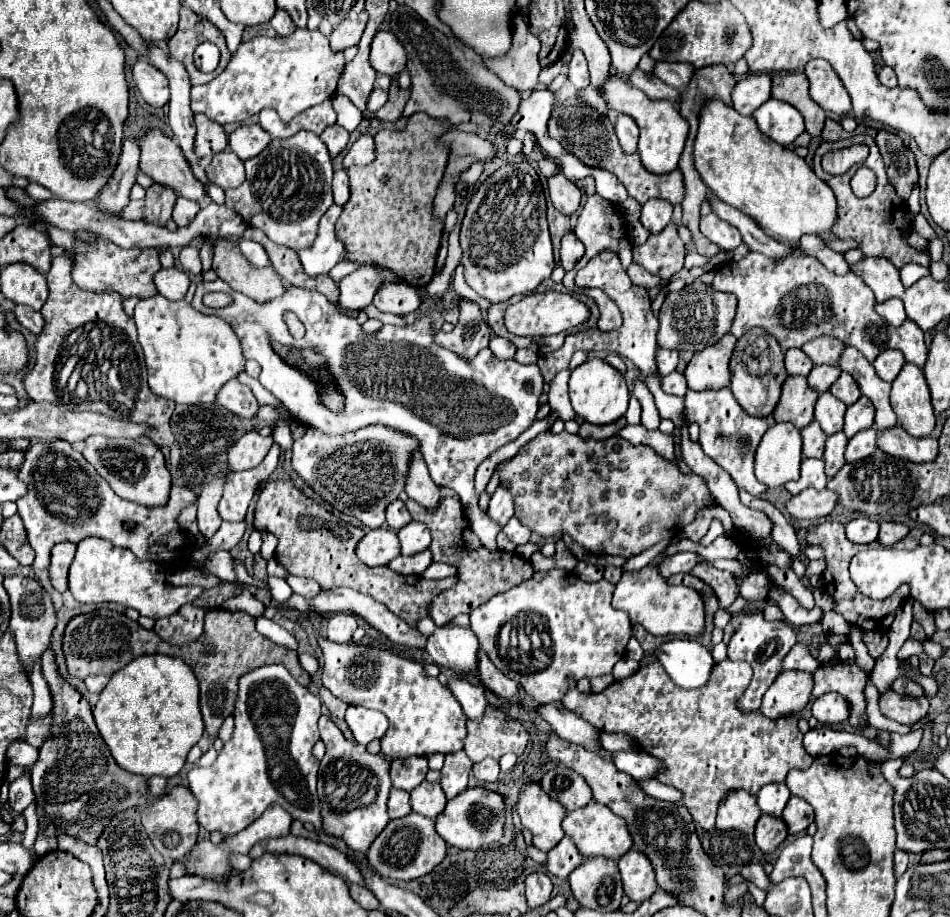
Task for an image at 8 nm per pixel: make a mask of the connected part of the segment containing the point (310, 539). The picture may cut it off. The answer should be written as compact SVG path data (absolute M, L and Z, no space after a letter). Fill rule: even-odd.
M269 480L259 494L255 508L255 526L277 536L277 562L295 576L313 578L319 582L321 590L331 590L335 586L347 586L361 594L369 594L377 602L385 604L393 614L403 618L409 626L415 626L419 618L427 616L427 606L445 588L451 588L457 580L427 580L423 576L401 576L389 566L369 568L355 556L355 546L365 536L365 530L339 520L327 512L319 502L307 498L293 480Z

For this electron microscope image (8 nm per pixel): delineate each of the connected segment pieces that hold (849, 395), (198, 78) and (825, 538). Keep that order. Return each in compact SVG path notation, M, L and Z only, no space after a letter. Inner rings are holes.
M841 372L841 376L833 382L833 386L829 388L829 392L831 392L835 398L843 400L847 406L853 404L853 402L857 402L859 396L861 396L857 382L855 382L853 376L847 374L847 372Z
M181 8L181 20L179 20L179 28L175 32L175 36L167 42L169 46L169 56L173 56L175 60L179 60L181 64L185 64L187 72L189 72L189 82L191 86L199 86L199 84L207 84L211 82L217 74L221 74L229 62L229 50L225 44L225 36L223 32L211 24L209 20L197 16L195 12L191 12L189 8ZM201 42L213 42L219 50L221 50L221 62L217 66L217 70L203 74L193 66L193 50L201 44Z
M827 520L827 522L819 524L819 526L815 526L807 534L807 546L821 546L823 548L823 558L827 562L827 568L821 574L821 580L823 580L823 590L833 598L833 610L839 612L849 624L859 626L865 632L869 632L869 630L889 632L889 626L891 626L891 622L895 618L895 610L909 596L909 592L895 592L893 596L887 596L885 600L873 600L869 596L859 594L857 586L853 586L853 580L849 578L849 562L851 562L853 554L863 550L863 546L853 544L853 542L847 540L845 528L843 528L841 522Z

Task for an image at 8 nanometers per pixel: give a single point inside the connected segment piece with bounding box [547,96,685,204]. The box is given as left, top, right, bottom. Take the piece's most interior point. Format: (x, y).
(584, 132)

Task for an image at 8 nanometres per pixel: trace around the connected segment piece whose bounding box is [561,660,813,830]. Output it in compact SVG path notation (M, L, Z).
M723 660L715 664L709 684L705 684L705 688L685 690L675 686L673 680L669 680L667 672L661 668L659 662L653 662L639 668L633 676L613 682L599 694L591 692L583 694L577 688L571 688L561 698L561 704L567 710L573 710L573 714L581 714L581 718L593 724L599 732L623 732L631 736L639 750L661 760L663 770L655 776L655 780L659 780L665 786L677 788L683 794L679 804L683 804L691 812L693 820L703 830L713 830L717 806L729 792L743 788L749 794L757 794L765 784L783 782L791 768L805 770L813 762L813 758L803 748L803 734L797 728L799 714L789 714L771 720L765 718L761 712L743 714L737 710L735 700L745 692L749 680L751 680L749 664Z

